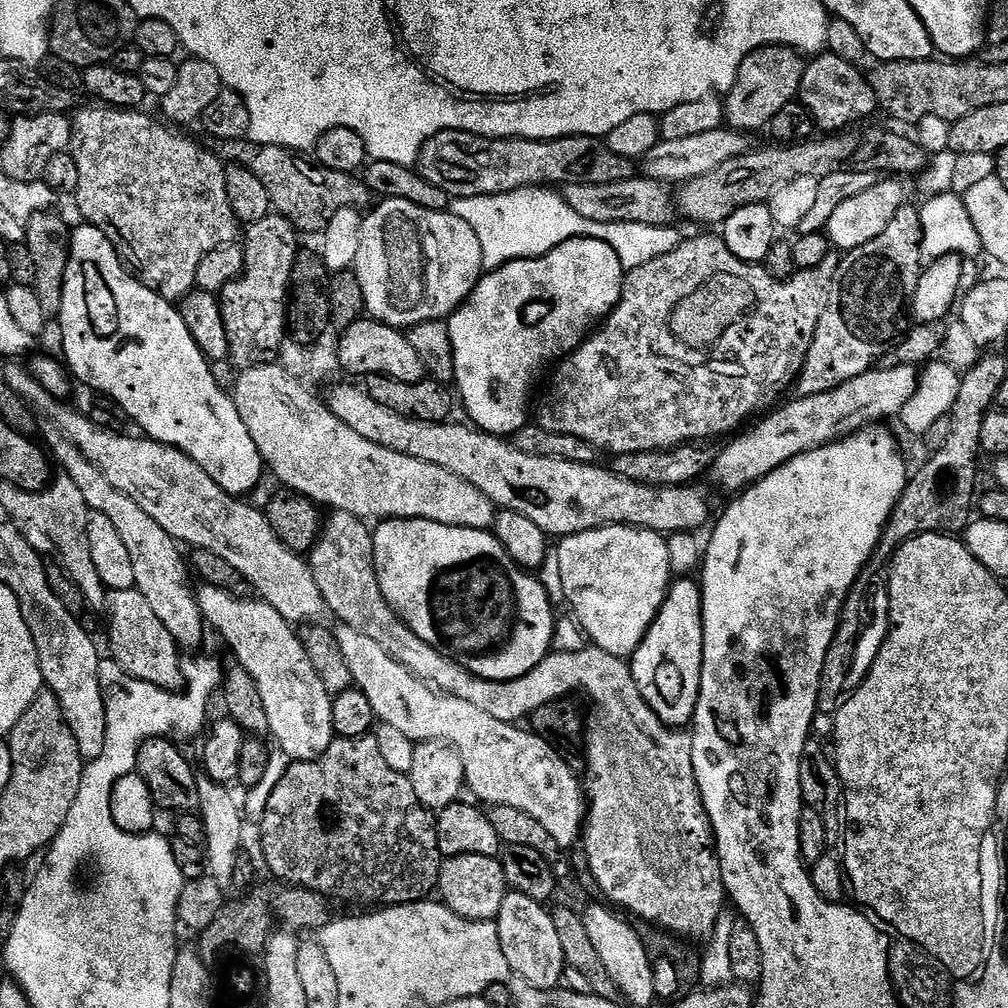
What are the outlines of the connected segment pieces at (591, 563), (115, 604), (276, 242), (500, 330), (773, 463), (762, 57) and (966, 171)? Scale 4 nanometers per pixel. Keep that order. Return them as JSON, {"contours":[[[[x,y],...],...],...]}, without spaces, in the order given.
{"contours":[[[[609,524],[607,528],[595,528],[594,530],[586,530],[579,532],[573,536],[563,537],[559,541],[560,544],[554,548],[554,564],[556,560],[556,568],[560,571],[560,588],[564,591],[564,596],[568,599],[568,604],[572,607],[572,612],[576,615],[578,623],[584,627],[584,632],[589,636],[591,643],[595,647],[606,650],[606,654],[614,654],[621,658],[631,657],[633,652],[638,650],[638,646],[642,642],[642,638],[646,638],[646,634],[650,630],[650,626],[654,622],[654,618],[660,613],[662,602],[668,593],[668,586],[674,579],[670,564],[670,550],[668,549],[668,541],[663,535],[649,528],[634,528],[630,524]]],[[[135,587],[130,590],[109,591],[106,596],[107,608],[111,659],[132,677],[168,691],[181,691],[186,684],[186,672],[182,667],[182,660],[180,664],[179,645],[170,630],[162,626],[162,618],[154,614],[150,602],[146,602],[146,598],[142,598]]],[[[269,214],[266,218],[262,218],[262,222],[247,225],[243,233],[244,273],[237,280],[231,280],[218,296],[222,318],[226,322],[228,355],[231,363],[237,364],[237,369],[256,368],[260,364],[275,361],[276,351],[284,344],[284,336],[286,340],[292,267],[298,255],[296,236],[298,237],[296,225],[279,214]]],[[[589,236],[562,242],[535,260],[512,260],[481,275],[474,291],[446,321],[454,346],[454,388],[457,388],[459,403],[461,400],[468,411],[467,419],[480,431],[501,438],[512,438],[522,430],[530,420],[528,399],[532,396],[532,387],[544,367],[572,355],[593,329],[608,319],[624,293],[625,279],[626,270],[613,248]]],[[[877,366],[871,372],[858,374],[858,378],[850,378],[850,382],[842,382],[834,390],[796,396],[785,408],[773,407],[754,428],[733,435],[732,442],[713,457],[708,476],[724,491],[739,494],[766,478],[766,474],[778,470],[778,466],[790,462],[790,458],[798,458],[798,454],[818,450],[843,436],[853,436],[862,428],[888,422],[891,416],[899,417],[906,402],[914,398],[917,379],[915,367]]],[[[771,44],[751,52],[742,62],[738,78],[724,100],[727,127],[745,134],[753,134],[759,128],[767,129],[773,118],[782,113],[783,107],[799,97],[805,63],[801,53],[784,44]]],[[[973,150],[971,152],[961,152],[955,159],[956,161],[952,164],[952,188],[957,192],[957,196],[954,194],[940,194],[932,197],[925,205],[922,204],[920,208],[923,226],[921,253],[928,260],[955,255],[956,253],[965,257],[974,256],[977,253],[980,254],[982,250],[981,240],[964,205],[963,197],[958,194],[967,192],[984,178],[995,176],[996,157],[990,152]]]]}

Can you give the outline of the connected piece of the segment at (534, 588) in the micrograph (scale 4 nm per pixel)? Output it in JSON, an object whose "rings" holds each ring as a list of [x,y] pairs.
{"rings":[[[385,520],[377,525],[372,533],[372,541],[380,589],[388,605],[406,621],[410,630],[414,630],[414,634],[418,634],[418,638],[422,638],[422,642],[430,642],[430,646],[440,649],[466,670],[487,680],[522,678],[522,674],[530,674],[530,670],[534,670],[534,666],[538,666],[538,662],[545,660],[549,652],[553,651],[552,635],[556,632],[556,616],[552,613],[552,600],[548,597],[547,590],[532,577],[535,575],[531,571],[521,568],[514,562],[514,558],[510,558],[502,542],[498,542],[498,538],[491,531],[483,528],[446,526],[433,520]]]}

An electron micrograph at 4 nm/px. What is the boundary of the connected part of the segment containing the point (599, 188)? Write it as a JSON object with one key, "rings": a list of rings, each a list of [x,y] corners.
{"rings":[[[647,178],[605,184],[565,184],[562,195],[565,202],[578,210],[582,218],[599,224],[646,224],[649,228],[663,228],[671,225],[671,220],[678,216],[673,189],[667,184]]]}

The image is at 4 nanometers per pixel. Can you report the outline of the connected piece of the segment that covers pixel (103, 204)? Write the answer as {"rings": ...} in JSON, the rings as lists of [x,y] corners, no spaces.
{"rings":[[[84,106],[71,117],[72,144],[75,145],[74,155],[78,162],[78,190],[74,194],[74,201],[76,200],[77,206],[80,207],[80,212],[84,215],[83,219],[98,230],[102,230],[102,234],[106,234],[106,238],[112,240],[120,254],[120,259],[124,261],[125,265],[130,266],[131,271],[147,288],[154,290],[162,298],[179,302],[196,288],[198,266],[202,266],[202,260],[206,258],[206,254],[210,254],[210,250],[218,250],[218,246],[237,243],[238,237],[241,235],[242,225],[236,219],[234,206],[230,206],[230,194],[226,194],[226,174],[224,173],[226,165],[215,151],[208,149],[207,152],[202,145],[195,144],[194,141],[187,140],[186,137],[179,136],[176,132],[171,132],[171,130],[176,130],[169,127],[167,123],[143,116],[143,111],[113,110],[107,106],[92,107],[96,108],[88,109],[88,106]]]}

